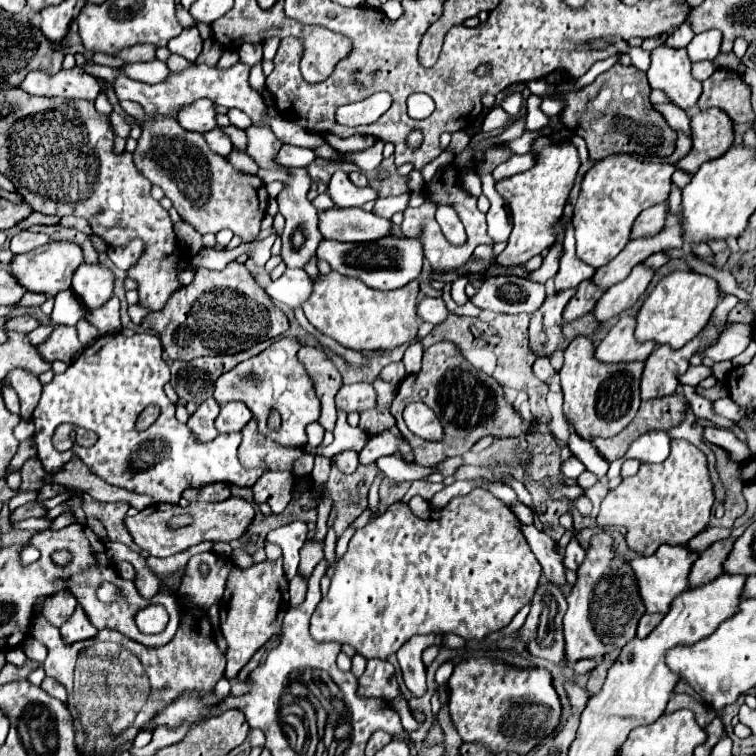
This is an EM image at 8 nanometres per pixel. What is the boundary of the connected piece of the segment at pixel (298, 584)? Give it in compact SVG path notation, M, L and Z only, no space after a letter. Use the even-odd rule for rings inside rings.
M299 574L289 582L289 604L291 606L299 606L303 600L305 600L305 592L307 592L307 580L301 578Z

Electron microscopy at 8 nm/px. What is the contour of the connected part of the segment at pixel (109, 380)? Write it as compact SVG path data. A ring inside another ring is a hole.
M107 334L87 346L81 358L63 374L55 374L53 380L43 386L41 400L33 412L33 440L43 468L57 472L77 456L107 484L169 504L177 504L185 488L201 488L213 482L253 486L267 468L245 470L241 466L237 458L241 432L219 434L211 442L199 442L187 424L175 418L175 406L163 392L163 386L169 382L169 366L161 354L161 342L153 334L133 334L131 338ZM149 404L161 406L161 416L149 430L137 432L135 420ZM59 424L83 426L85 430L93 430L99 438L91 448L79 450L79 454L57 452L51 444L51 436Z

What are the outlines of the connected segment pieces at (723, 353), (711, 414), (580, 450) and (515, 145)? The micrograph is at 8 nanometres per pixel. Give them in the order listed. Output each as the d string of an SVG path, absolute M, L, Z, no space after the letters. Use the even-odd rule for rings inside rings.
M729 324L725 328L725 334L721 334L719 342L715 342L713 346L709 346L709 350L705 350L705 356L709 356L713 362L733 360L749 346L751 338L753 338L751 324Z
M683 386L683 394L685 394L687 400L691 402L691 410L693 410L693 414L695 414L699 420L707 420L711 426L719 426L719 428L734 426L734 423L729 419L723 418L723 416L719 416L719 414L715 414L713 404L711 404L707 398L695 394L695 388Z
M572 432L568 439L568 446L575 457L585 466L586 470L601 478L607 474L609 463L597 452L590 441L582 439Z
M525 132L523 136L519 136L517 140L511 140L511 142L505 142L505 146L513 152L513 154L525 154L531 150L531 144L535 138L539 138L541 134L539 132Z

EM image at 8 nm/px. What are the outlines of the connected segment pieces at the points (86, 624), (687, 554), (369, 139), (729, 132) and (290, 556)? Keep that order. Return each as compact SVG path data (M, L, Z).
M77 608L73 612L73 616L59 628L61 630L61 638L65 644L73 644L79 640L89 640L97 634L97 628L85 618L85 612L81 608Z
M663 544L653 556L639 556L629 562L633 566L633 572L637 574L639 594L647 612L661 612L661 614L669 612L673 598L677 598L683 590L689 588L689 572L697 558L699 558L699 552L693 552L687 546Z
M321 132L321 138L325 138L325 142L329 146L333 146L335 150L341 150L341 152L349 152L349 150L365 150L369 146L375 144L375 136L365 136L365 134L353 134L351 138L339 138L335 136L333 132Z
M709 108L691 118L691 134L693 148L675 166L687 174L695 174L701 162L713 160L729 150L733 144L733 122L729 122L729 116L723 110Z
M291 522L277 530L271 530L267 540L273 544L279 544L283 550L283 570L287 578L293 578L297 574L299 564L299 550L307 542L307 522Z

